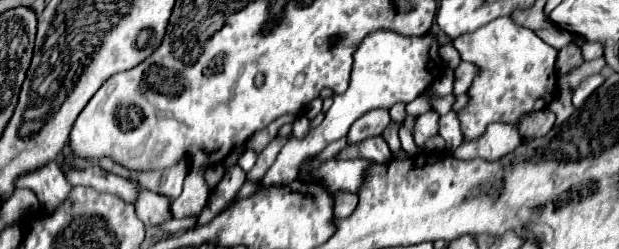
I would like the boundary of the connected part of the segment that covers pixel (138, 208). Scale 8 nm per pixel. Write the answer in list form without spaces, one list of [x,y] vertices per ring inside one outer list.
[[[141,188],[139,198],[135,202],[135,212],[143,224],[149,226],[161,226],[163,222],[169,222],[173,218],[171,212],[171,200],[167,196],[147,192]]]

